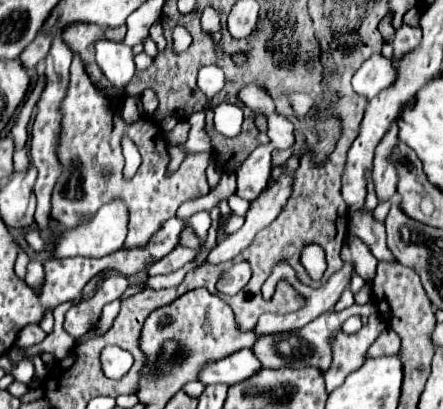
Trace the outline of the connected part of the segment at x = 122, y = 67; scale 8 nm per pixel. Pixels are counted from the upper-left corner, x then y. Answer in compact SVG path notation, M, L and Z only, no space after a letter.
M98 41L96 43L96 63L108 81L114 87L124 89L136 73L134 65L134 51L124 43L112 41Z

